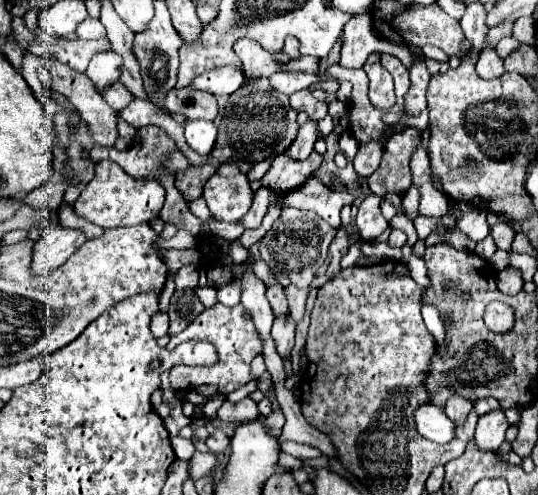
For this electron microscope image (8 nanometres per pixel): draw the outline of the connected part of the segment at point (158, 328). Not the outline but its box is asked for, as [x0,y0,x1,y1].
[150,312,168,340]

